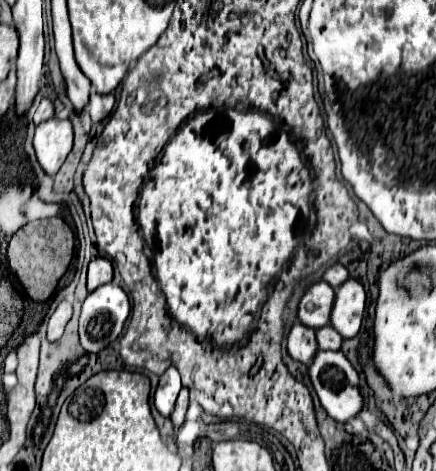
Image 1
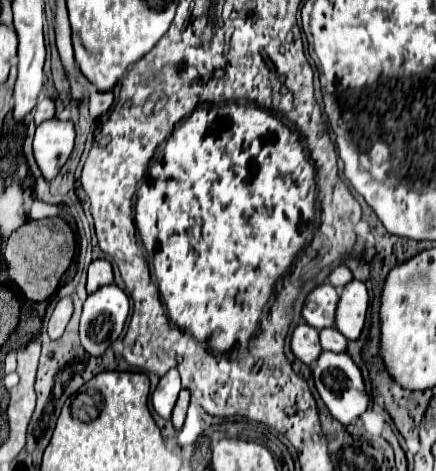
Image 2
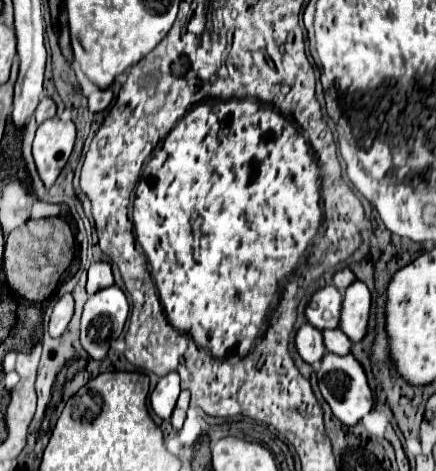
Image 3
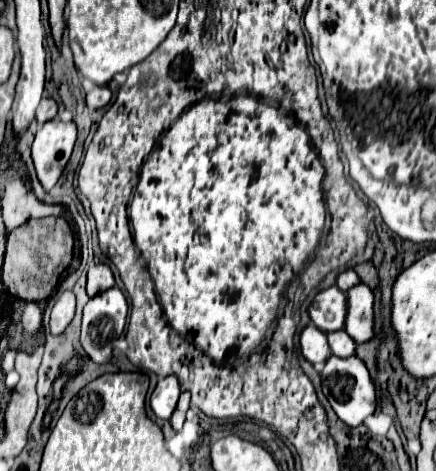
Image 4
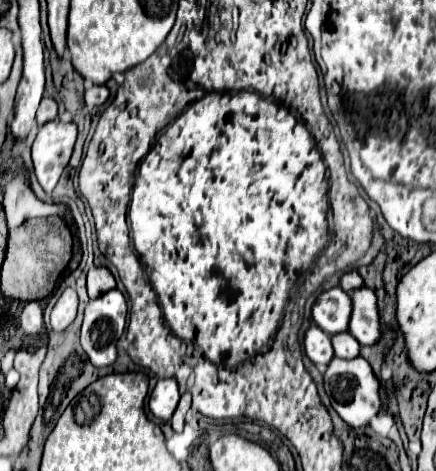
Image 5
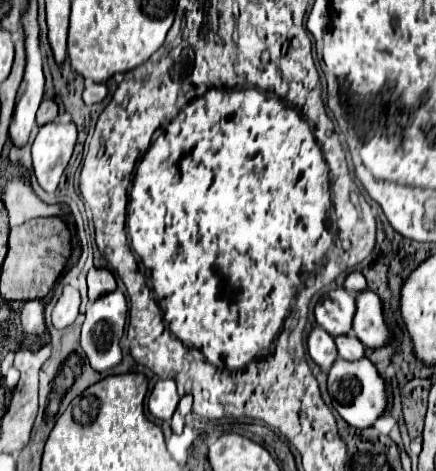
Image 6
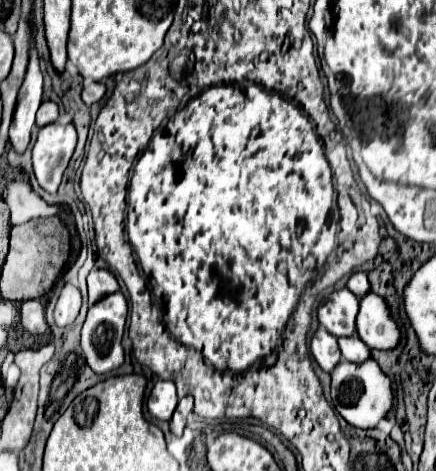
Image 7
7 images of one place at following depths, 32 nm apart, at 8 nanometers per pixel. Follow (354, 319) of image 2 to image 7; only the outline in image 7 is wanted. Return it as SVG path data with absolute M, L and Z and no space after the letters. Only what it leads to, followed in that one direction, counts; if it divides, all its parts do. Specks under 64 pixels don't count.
M374 292L360 296L356 334L368 348L378 348L378 350L396 348L400 342L400 330L394 318L390 316L386 302Z

